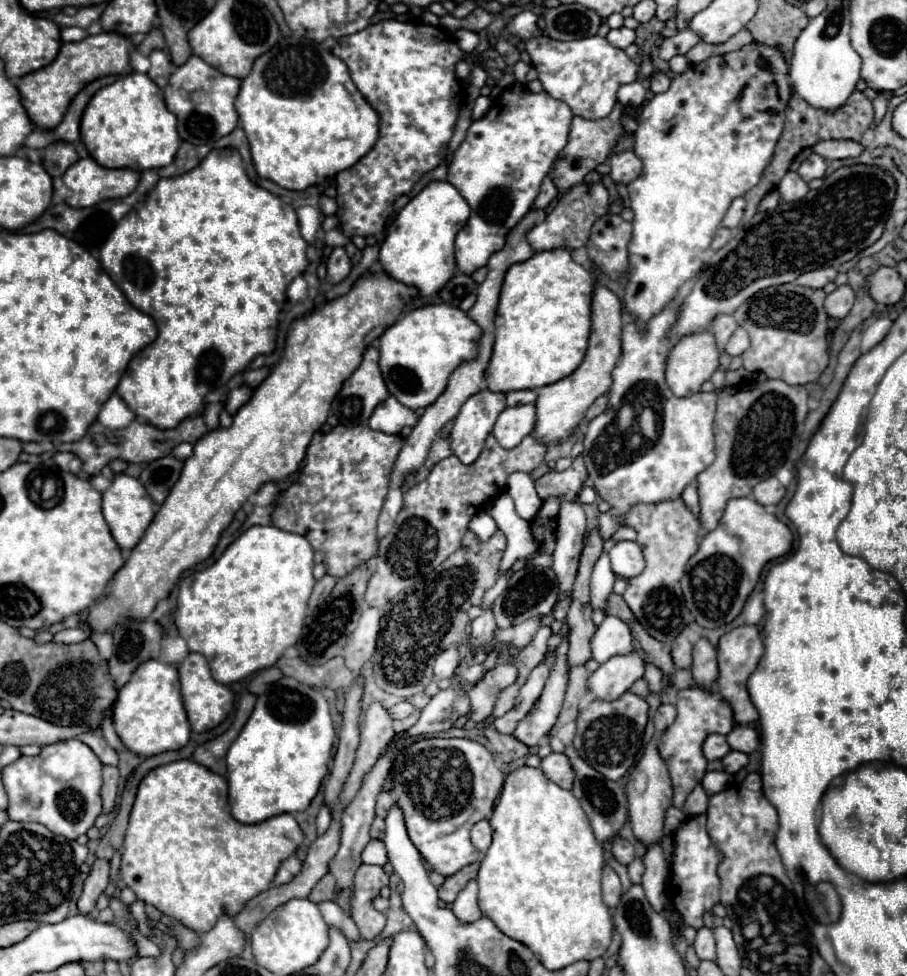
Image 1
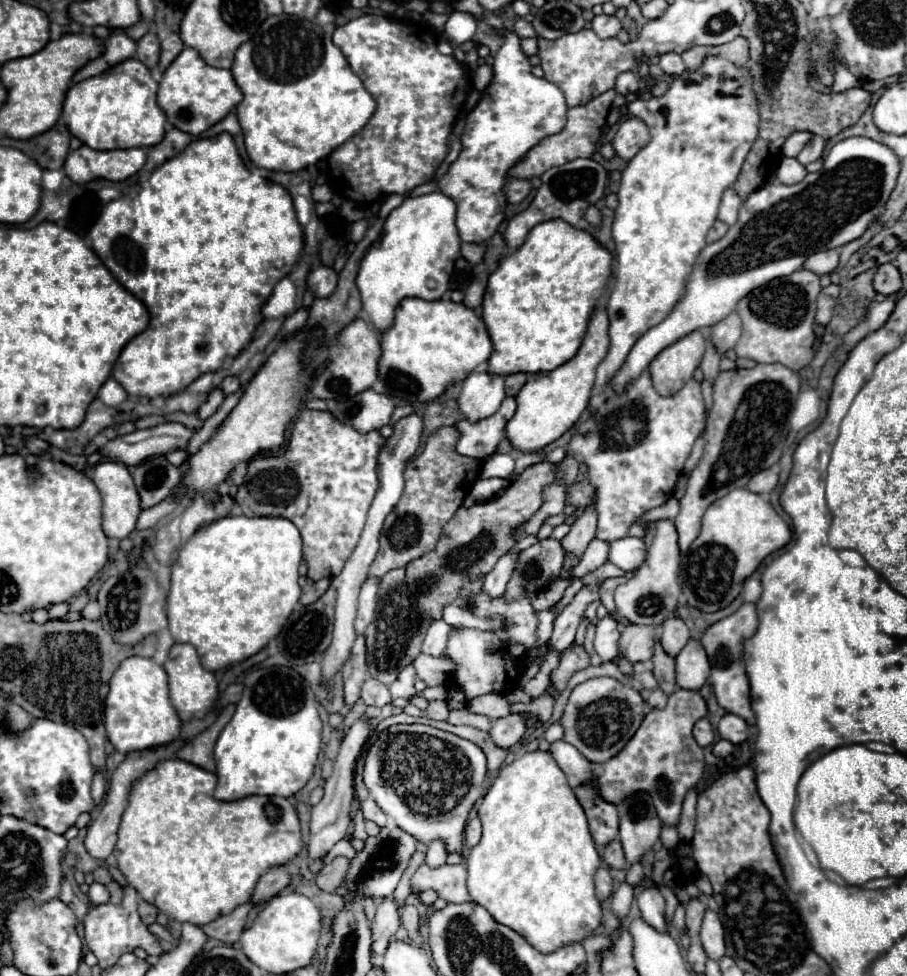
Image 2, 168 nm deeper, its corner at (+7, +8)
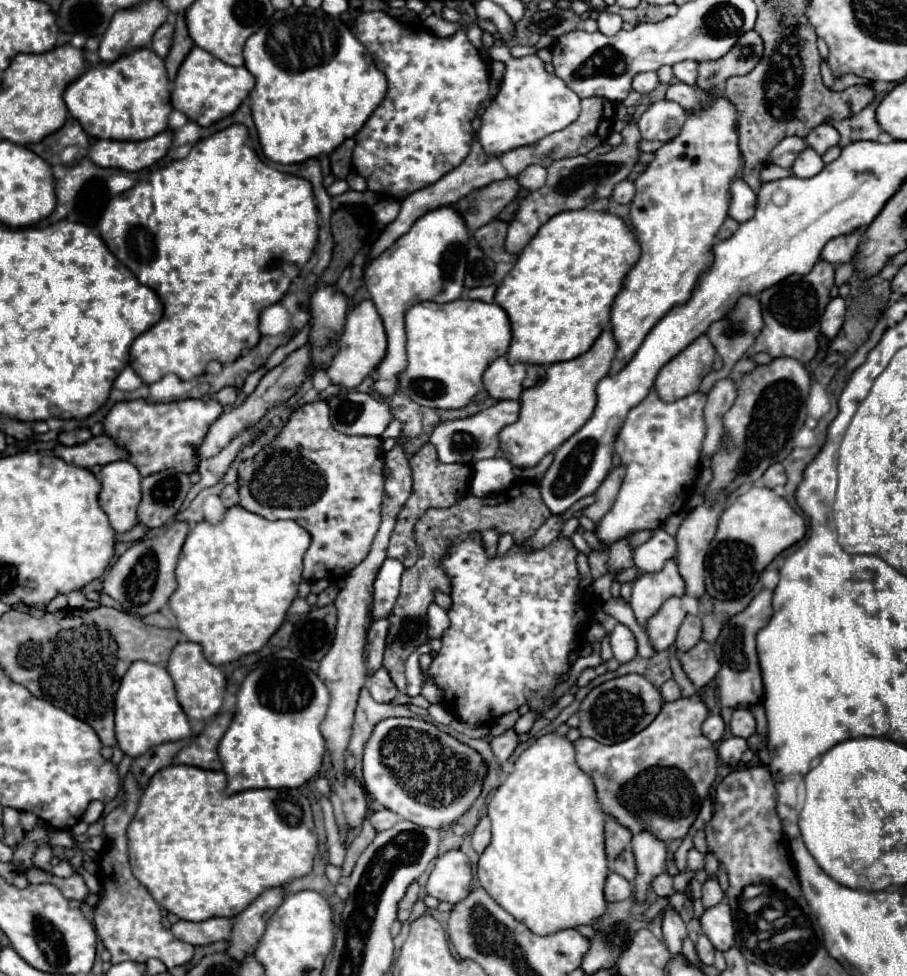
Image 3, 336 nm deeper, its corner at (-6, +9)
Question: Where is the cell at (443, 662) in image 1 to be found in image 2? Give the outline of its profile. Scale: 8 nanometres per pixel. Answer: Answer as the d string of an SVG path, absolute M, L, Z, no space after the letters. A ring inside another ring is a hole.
M433 620L433 624L427 630L427 636L423 640L423 652L441 658L447 638L449 638L449 630L451 630L451 626L445 624L443 620Z

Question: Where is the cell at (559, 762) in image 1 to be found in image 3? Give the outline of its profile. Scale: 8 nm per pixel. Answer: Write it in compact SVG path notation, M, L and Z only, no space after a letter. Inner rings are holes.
M694 695L694 697L680 697L674 703L664 703L658 717L638 735L632 735L630 739L604 747L602 743L594 739L578 739L574 741L576 749L576 763L578 767L594 779L594 787L598 793L598 801L606 815L614 815L624 827L628 827L632 833L638 831L652 831L662 841L682 839L686 837L688 829L696 821L700 813L700 805L706 799L714 779L716 779L716 761L718 753L714 743L710 743L700 727L710 715L706 703Z

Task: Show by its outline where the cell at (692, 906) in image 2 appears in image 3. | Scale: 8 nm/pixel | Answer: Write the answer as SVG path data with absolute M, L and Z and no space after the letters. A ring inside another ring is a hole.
M710 877L710 879L702 885L702 897L700 897L700 899L702 899L704 909L710 909L710 907L718 905L718 903L722 901L722 897L724 897L724 893L722 893L718 881L716 881L714 877Z

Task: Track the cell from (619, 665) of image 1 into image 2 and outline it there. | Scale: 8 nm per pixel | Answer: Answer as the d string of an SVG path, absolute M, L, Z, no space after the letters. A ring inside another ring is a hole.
M629 624L621 632L619 652L631 662L647 662L653 656L653 644L657 640L659 626Z

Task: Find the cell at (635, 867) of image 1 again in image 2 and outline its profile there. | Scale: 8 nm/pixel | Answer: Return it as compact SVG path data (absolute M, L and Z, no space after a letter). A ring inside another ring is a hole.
M633 864L629 870L627 870L627 884L631 884L633 888L639 886L645 878L645 872L643 872L643 866L641 864Z

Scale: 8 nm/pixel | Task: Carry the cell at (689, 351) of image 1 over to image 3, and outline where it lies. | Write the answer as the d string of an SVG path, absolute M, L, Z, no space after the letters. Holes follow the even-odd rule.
M708 335L698 337L682 353L670 359L656 377L656 391L662 401L678 401L698 391L702 379L712 371L714 345Z

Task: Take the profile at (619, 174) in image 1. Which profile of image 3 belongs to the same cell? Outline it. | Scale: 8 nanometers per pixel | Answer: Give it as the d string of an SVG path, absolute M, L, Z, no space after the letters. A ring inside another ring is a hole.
M658 101L658 103L652 103L648 111L640 117L638 127L640 127L642 139L664 143L674 139L674 135L678 135L684 119L686 119L684 109L678 107L678 103Z

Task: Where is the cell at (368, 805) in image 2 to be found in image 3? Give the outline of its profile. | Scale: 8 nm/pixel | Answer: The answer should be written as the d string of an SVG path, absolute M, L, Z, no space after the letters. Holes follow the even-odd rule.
M380 809L380 811L374 811L374 813L370 815L370 823L374 825L376 831L390 829L390 827L394 827L398 821L400 821L400 817L398 817L396 813L388 811L388 809Z

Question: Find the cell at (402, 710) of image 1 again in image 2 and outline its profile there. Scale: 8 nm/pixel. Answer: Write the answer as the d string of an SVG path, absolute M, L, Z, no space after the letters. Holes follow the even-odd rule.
M369 678L363 688L361 688L361 700L367 704L367 706L385 706L385 704L391 704L391 696L389 696L389 688L385 684L381 684L379 680L375 678Z

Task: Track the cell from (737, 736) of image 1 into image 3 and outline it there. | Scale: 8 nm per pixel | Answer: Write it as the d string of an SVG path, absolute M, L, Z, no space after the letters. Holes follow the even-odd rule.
M734 709L732 713L732 721L730 721L730 729L736 737L748 739L750 735L756 733L756 719L748 709Z

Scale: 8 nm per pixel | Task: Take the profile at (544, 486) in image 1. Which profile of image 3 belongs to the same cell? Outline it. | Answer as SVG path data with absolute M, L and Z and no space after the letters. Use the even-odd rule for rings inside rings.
M522 481L512 487L512 497L504 495L490 495L490 497L474 497L468 495L466 499L458 501L454 507L448 509L430 509L424 513L424 517L416 523L416 545L418 545L418 561L414 567L406 569L402 575L402 589L398 595L398 601L388 617L390 629L386 637L386 653L384 653L384 669L390 673L396 687L404 693L406 679L404 679L404 665L406 659L428 641L428 607L434 603L436 591L450 595L452 593L452 579L446 575L446 571L440 567L440 563L448 557L452 545L456 541L462 541L470 535L480 535L486 529L496 529L498 535L510 533L514 537L516 545L526 543L538 527L542 527L542 521L550 517L550 509L542 501L540 485Z

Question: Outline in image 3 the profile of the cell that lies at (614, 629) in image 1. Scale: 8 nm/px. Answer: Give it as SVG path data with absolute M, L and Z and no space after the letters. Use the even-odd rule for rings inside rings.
M618 623L616 629L610 633L610 645L618 663L628 663L636 657L636 639L632 631L622 623Z

